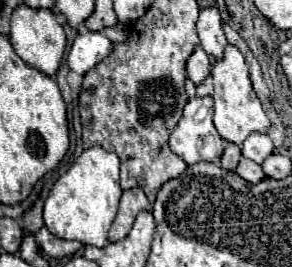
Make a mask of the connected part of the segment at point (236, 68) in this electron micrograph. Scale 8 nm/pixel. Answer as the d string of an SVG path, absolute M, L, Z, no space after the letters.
M227 46L223 60L213 64L211 74L213 74L213 82L215 82L215 94L213 94L213 98L215 98L215 128L217 128L219 136L223 140L229 140L229 142L241 146L243 140L253 132L267 134L271 128L271 122L269 122L267 114L263 112L263 106L251 88L249 68L245 64L243 54L237 48Z

